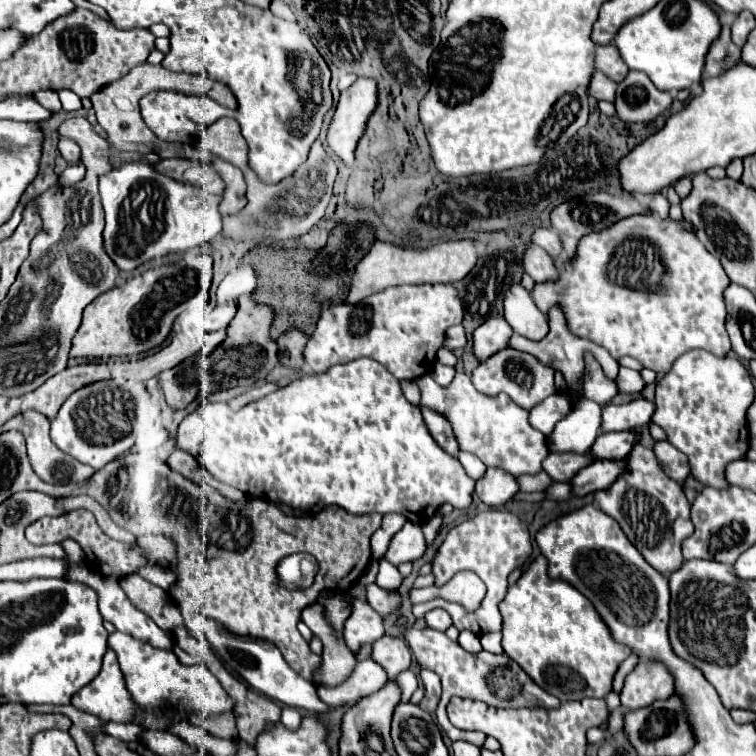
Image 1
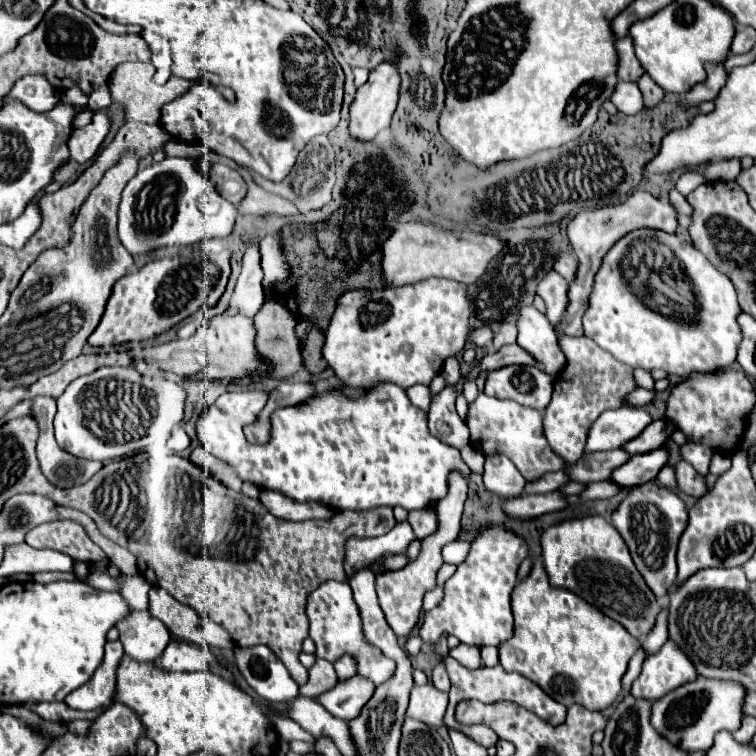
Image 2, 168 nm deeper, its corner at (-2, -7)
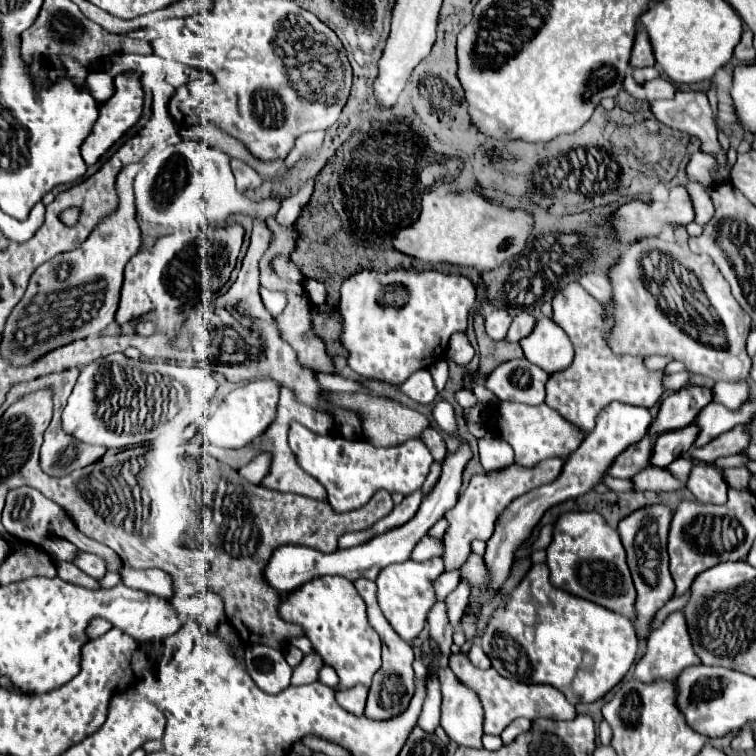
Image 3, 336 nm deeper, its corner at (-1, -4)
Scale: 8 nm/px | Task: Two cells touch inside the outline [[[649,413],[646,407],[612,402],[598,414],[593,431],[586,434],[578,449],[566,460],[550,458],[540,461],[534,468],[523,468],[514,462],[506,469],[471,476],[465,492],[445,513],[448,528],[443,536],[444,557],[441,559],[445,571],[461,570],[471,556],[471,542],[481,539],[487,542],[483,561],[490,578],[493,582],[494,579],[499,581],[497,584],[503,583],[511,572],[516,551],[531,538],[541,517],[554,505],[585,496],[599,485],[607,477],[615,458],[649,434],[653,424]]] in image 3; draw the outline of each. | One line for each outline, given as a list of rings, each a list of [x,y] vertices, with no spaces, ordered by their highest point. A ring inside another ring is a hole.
[[[612,402],[606,405],[606,408],[598,414],[593,431],[586,434],[578,449],[564,460],[564,467],[559,477],[547,485],[524,493],[503,510],[501,516],[497,518],[494,532],[486,543],[487,549],[483,555],[483,561],[486,562],[486,568],[493,582],[495,579],[499,581],[497,584],[501,584],[508,578],[516,551],[525,546],[525,541],[531,538],[532,531],[538,526],[541,517],[548,509],[551,510],[554,505],[567,500],[575,500],[592,491],[593,487],[599,485],[603,478],[607,477],[607,471],[615,458],[627,447],[639,443],[649,434],[649,429],[653,424],[649,413],[646,407],[622,402]]]
[[[550,458],[540,461],[534,465],[534,468],[523,468],[514,462],[506,469],[471,476],[465,492],[459,496],[455,506],[445,513],[445,518],[448,519],[448,528],[443,536],[444,557],[441,559],[444,562],[445,571],[461,570],[464,562],[471,556],[471,542],[474,539],[487,542],[494,532],[497,518],[513,500],[518,499],[531,489],[555,481],[563,467],[564,460]]]

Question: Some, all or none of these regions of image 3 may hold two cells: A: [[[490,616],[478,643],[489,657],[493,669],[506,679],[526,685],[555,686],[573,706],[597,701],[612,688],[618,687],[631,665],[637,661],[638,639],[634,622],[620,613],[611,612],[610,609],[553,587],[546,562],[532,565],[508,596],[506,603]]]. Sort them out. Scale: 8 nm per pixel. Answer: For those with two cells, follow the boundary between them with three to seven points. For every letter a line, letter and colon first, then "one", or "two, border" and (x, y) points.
A: one

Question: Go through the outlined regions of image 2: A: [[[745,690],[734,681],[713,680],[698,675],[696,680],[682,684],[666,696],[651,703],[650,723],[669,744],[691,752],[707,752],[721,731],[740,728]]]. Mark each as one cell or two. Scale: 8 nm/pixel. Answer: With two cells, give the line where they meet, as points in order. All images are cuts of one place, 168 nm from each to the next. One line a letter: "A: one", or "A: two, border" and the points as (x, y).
A: one

